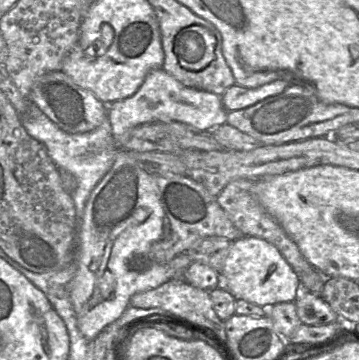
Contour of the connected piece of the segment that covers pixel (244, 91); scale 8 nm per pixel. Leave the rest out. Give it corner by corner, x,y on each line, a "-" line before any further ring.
275,80
256,88
246,88
234,84
221,96
227,111
236,111
252,106
266,98
281,94
289,87
285,80

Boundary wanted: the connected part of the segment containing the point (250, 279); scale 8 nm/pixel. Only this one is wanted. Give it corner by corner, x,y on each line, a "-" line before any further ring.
243,236
232,241
220,272
222,285
235,299
242,299
259,306
274,306
294,302
301,291
299,276
271,243
254,236

